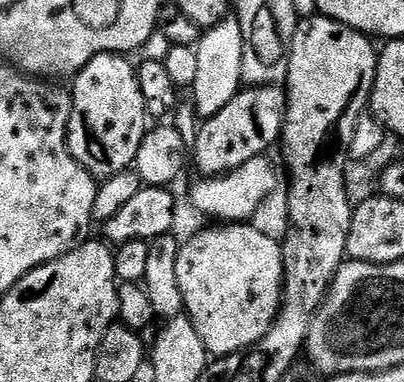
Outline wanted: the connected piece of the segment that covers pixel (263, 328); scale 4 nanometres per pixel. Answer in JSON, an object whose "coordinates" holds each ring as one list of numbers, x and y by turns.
{"coordinates":[[226,222,214,226,218,228,206,228,178,249,176,278,180,278,184,312,192,326,196,326,196,334,200,334,200,342,204,342,207,353,214,358,254,347,266,337,282,306,282,287,286,279,282,245,254,226,250,222]]}

